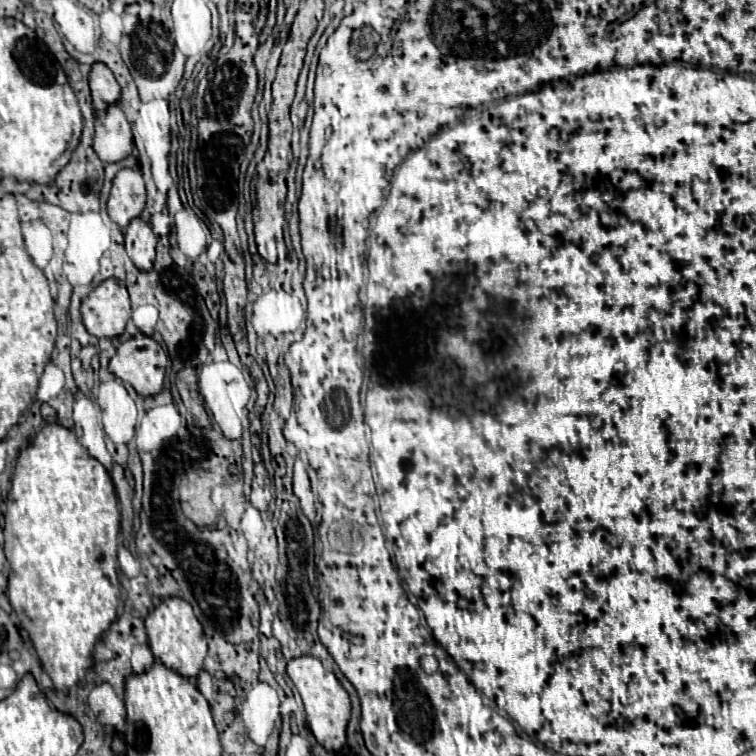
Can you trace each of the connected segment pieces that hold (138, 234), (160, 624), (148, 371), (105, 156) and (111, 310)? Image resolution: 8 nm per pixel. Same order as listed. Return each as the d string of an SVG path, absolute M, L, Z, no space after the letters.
M134 217L124 231L124 237L126 237L126 251L134 261L134 265L142 271L150 271L154 263L156 241L158 241L152 227L140 217Z
M180 597L162 599L160 605L154 607L146 617L146 631L148 631L148 645L154 657L160 659L170 669L176 669L184 677L196 677L198 671L204 667L206 637L188 601Z
M142 335L142 337L132 337L118 345L116 355L110 359L110 371L118 379L130 383L138 395L156 395L160 393L164 383L166 363L168 363L168 355L164 353L164 349L152 337Z
M112 103L102 117L96 117L94 151L104 163L122 161L132 153L132 131L124 111Z
M116 277L102 281L82 299L82 321L90 335L116 337L130 319L130 297Z

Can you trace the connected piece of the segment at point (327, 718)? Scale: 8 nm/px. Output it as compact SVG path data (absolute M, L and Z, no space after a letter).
M302 655L302 657L290 659L286 673L302 695L308 727L314 733L316 741L326 751L342 749L342 745L346 743L346 723L350 719L350 697L348 697L346 689L342 687L342 683L338 681L338 677L332 671L324 669L320 659L312 657L312 655Z

